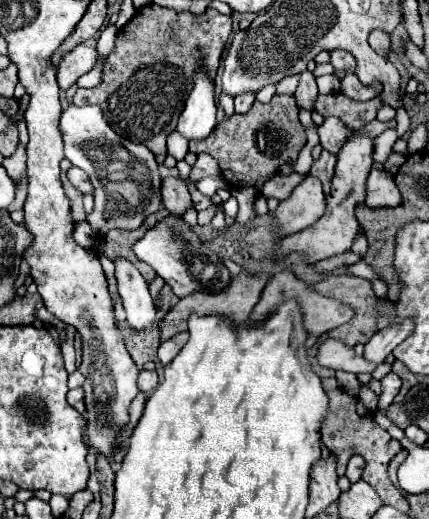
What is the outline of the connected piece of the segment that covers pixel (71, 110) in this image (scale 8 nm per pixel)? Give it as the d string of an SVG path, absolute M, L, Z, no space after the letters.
M70 103L60 115L64 157L90 175L94 185L94 211L86 217L96 237L110 229L138 229L144 219L156 213L160 203L160 175L154 153L142 143L132 143L110 129L96 105L78 107Z

